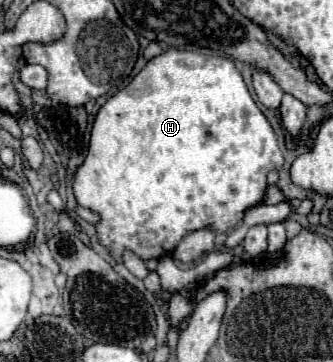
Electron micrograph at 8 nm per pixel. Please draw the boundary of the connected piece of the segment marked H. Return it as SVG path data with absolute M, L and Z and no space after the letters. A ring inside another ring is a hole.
M168 49L166 53L150 59L146 67L130 81L128 87L112 95L98 111L92 127L92 137L90 137L90 149L86 155L86 161L82 167L78 167L76 177L74 177L74 195L82 207L88 207L96 213L100 213L100 223L96 225L98 237L102 245L106 245L112 255L122 261L124 249L134 251L140 259L160 259L162 255L168 255L174 251L174 247L180 243L180 239L186 235L186 231L196 231L202 227L212 227L216 233L228 231L230 227L236 227L236 223L244 217L246 209L262 203L264 193L266 193L266 175L268 171L278 171L284 165L282 151L278 147L278 137L264 117L264 113L258 109L254 99L250 97L250 91L228 57L216 57L216 55L202 55L194 51L180 51L180 49Z

